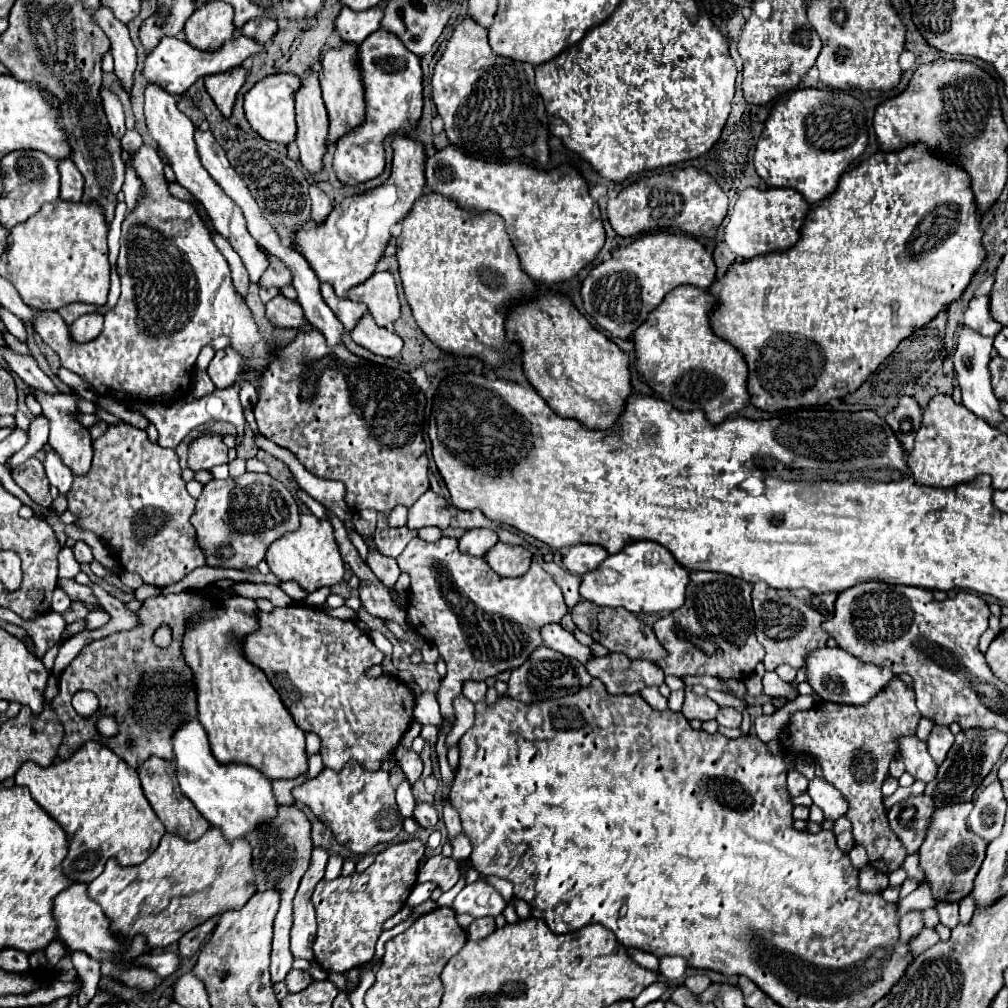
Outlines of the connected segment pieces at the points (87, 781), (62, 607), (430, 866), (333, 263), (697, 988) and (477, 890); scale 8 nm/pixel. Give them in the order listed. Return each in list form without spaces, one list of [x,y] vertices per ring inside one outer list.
[[[86,742],[70,760],[56,762],[48,768],[40,768],[38,764],[28,762],[16,772],[14,778],[16,784],[26,786],[32,798],[68,832],[70,850],[64,860],[64,872],[72,880],[90,884],[96,876],[102,874],[104,864],[110,858],[118,858],[122,866],[142,864],[158,848],[160,838],[166,834],[164,824],[158,820],[142,792],[138,772],[134,768],[128,768],[124,760],[120,760],[110,748],[102,746],[100,742]]]
[[[58,586],[56,590],[54,590],[54,598],[52,598],[52,610],[54,612],[66,612],[68,608],[70,608],[70,604],[72,604],[72,600],[68,598],[68,594]]]
[[[436,854],[436,856],[430,856],[424,866],[420,866],[418,882],[428,882],[428,880],[438,882],[438,888],[442,892],[446,892],[460,880],[460,874],[456,874],[456,872],[458,872],[456,860]]]
[[[398,134],[392,138],[392,150],[392,172],[382,186],[360,196],[344,198],[338,206],[334,206],[322,224],[302,228],[294,234],[292,246],[308,260],[320,282],[334,286],[336,296],[346,296],[352,286],[362,284],[368,280],[368,276],[372,276],[378,260],[384,254],[386,242],[390,240],[390,228],[404,220],[416,198],[420,198],[424,192],[426,152],[422,142]]]
[[[696,974],[696,976],[688,976],[684,980],[684,986],[694,994],[694,996],[700,996],[708,986],[710,986],[710,978],[704,976],[704,974]]]
[[[480,876],[476,882],[466,884],[462,892],[456,896],[452,908],[456,914],[470,914],[474,918],[480,916],[498,916],[502,914],[506,902],[502,896]]]

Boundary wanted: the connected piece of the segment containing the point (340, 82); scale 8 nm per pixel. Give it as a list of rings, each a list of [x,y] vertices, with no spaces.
[[[336,32],[328,38],[328,42],[324,46],[320,86],[322,86],[322,96],[324,96],[328,118],[330,118],[330,132],[328,132],[328,140],[326,140],[326,146],[330,146],[330,144],[336,144],[348,132],[352,132],[354,128],[358,128],[366,118],[364,84],[362,84],[362,76],[358,72],[358,46],[340,40],[340,36],[336,36]]]

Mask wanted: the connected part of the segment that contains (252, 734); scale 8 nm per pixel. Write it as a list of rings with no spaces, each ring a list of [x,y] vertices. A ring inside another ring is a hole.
[[[232,596],[216,608],[190,616],[186,622],[182,652],[194,674],[198,720],[206,728],[212,754],[218,762],[248,764],[270,780],[296,778],[308,772],[304,732],[296,728],[266,674],[244,660],[244,638],[258,630],[256,612],[258,606],[254,600]]]

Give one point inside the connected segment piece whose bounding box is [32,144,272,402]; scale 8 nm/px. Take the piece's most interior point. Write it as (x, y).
(177, 295)

